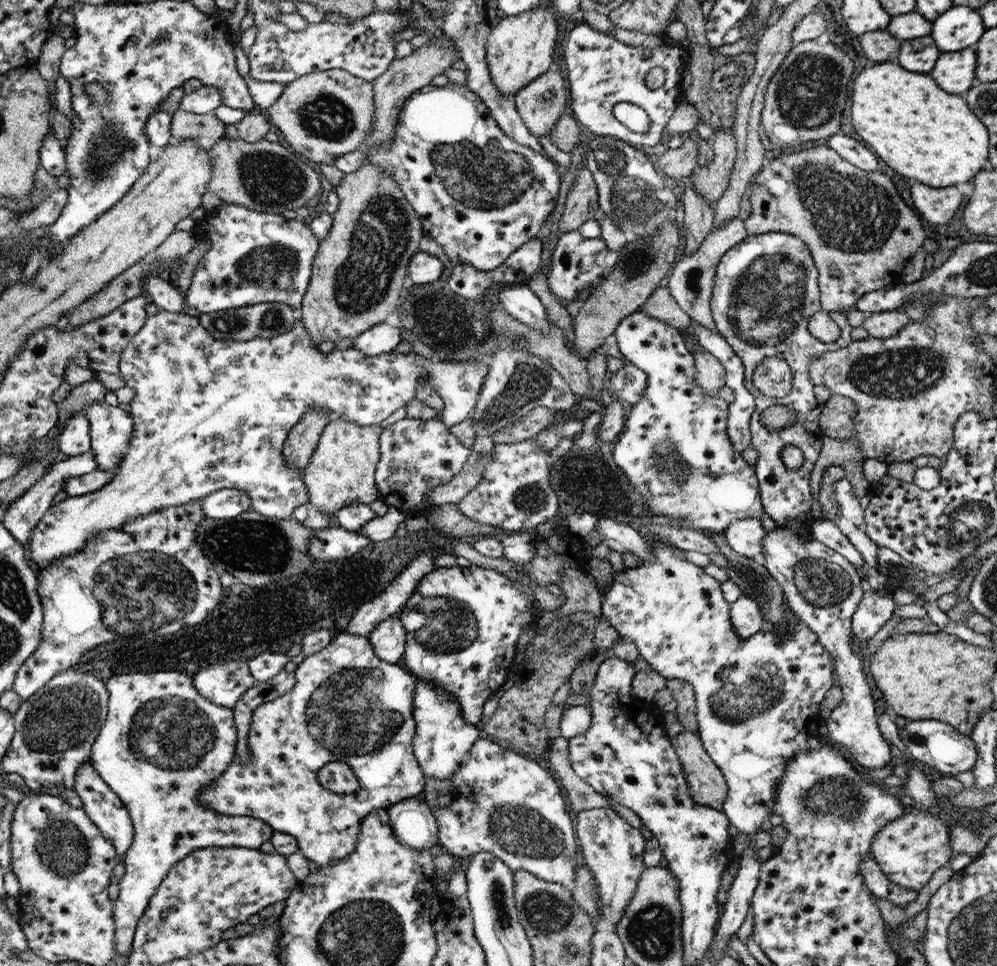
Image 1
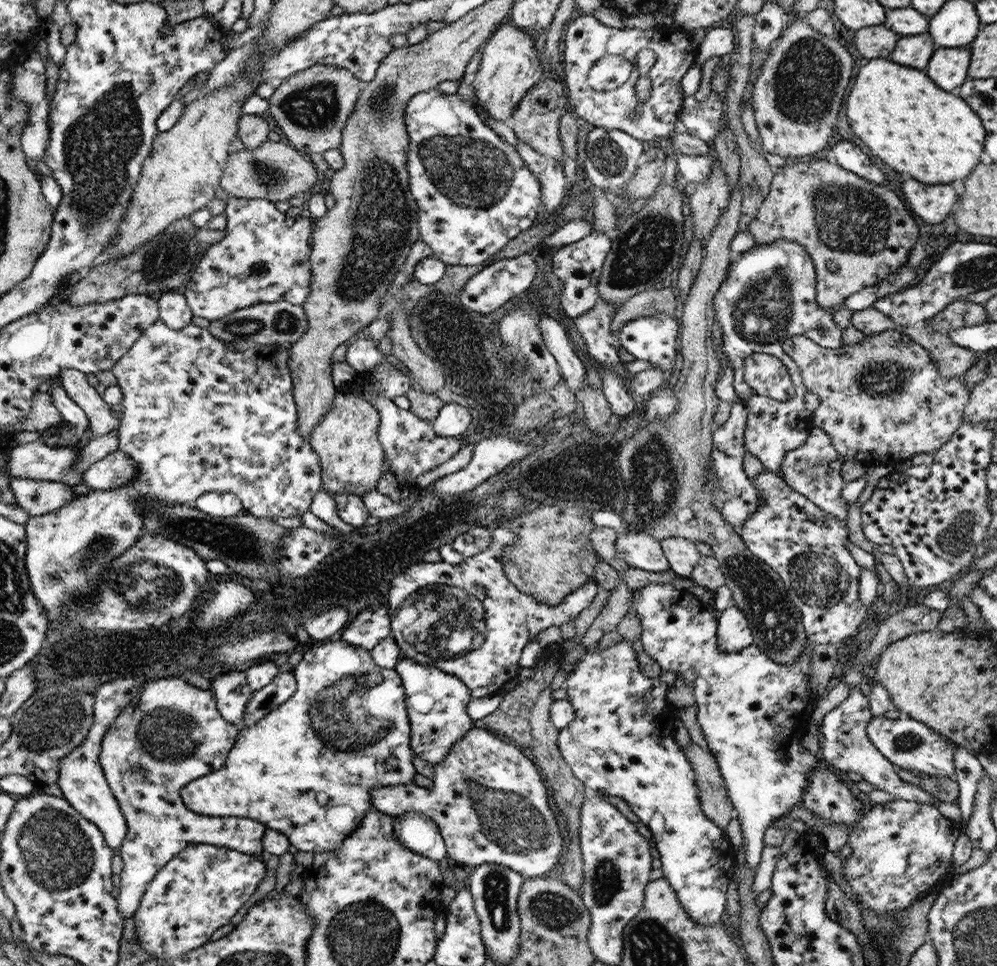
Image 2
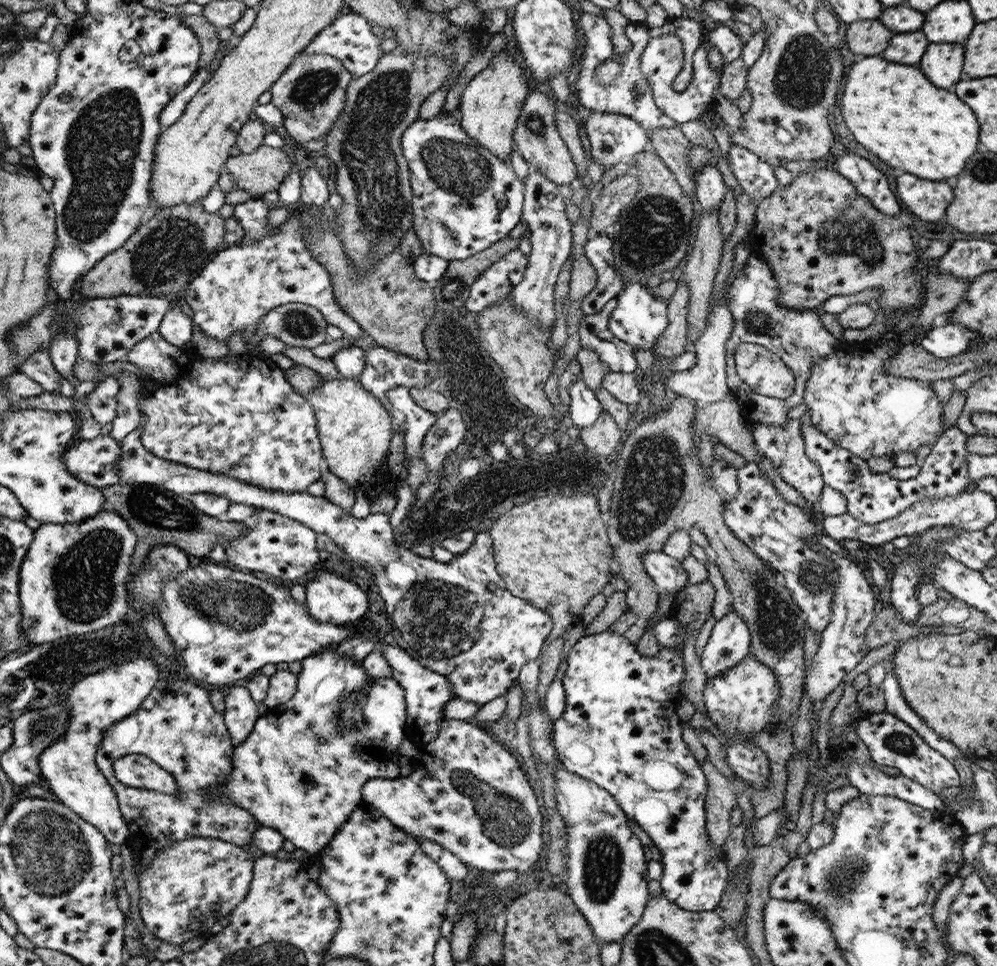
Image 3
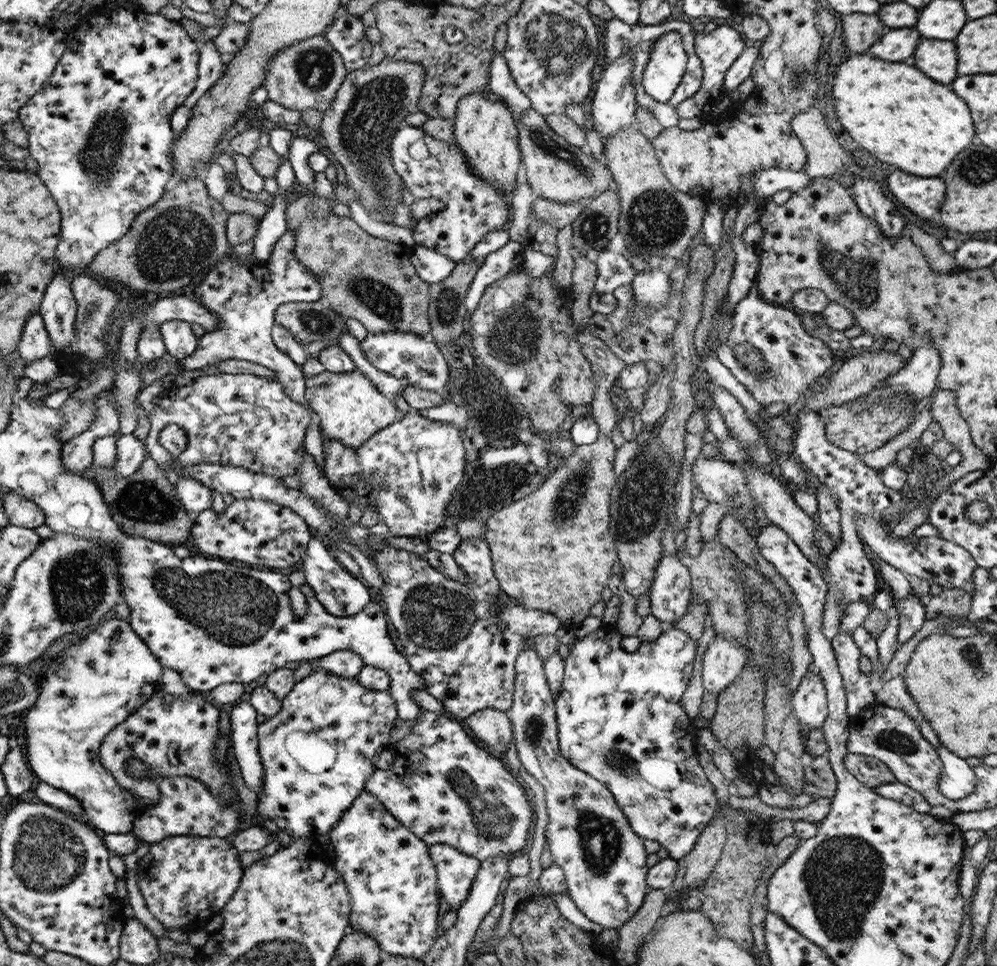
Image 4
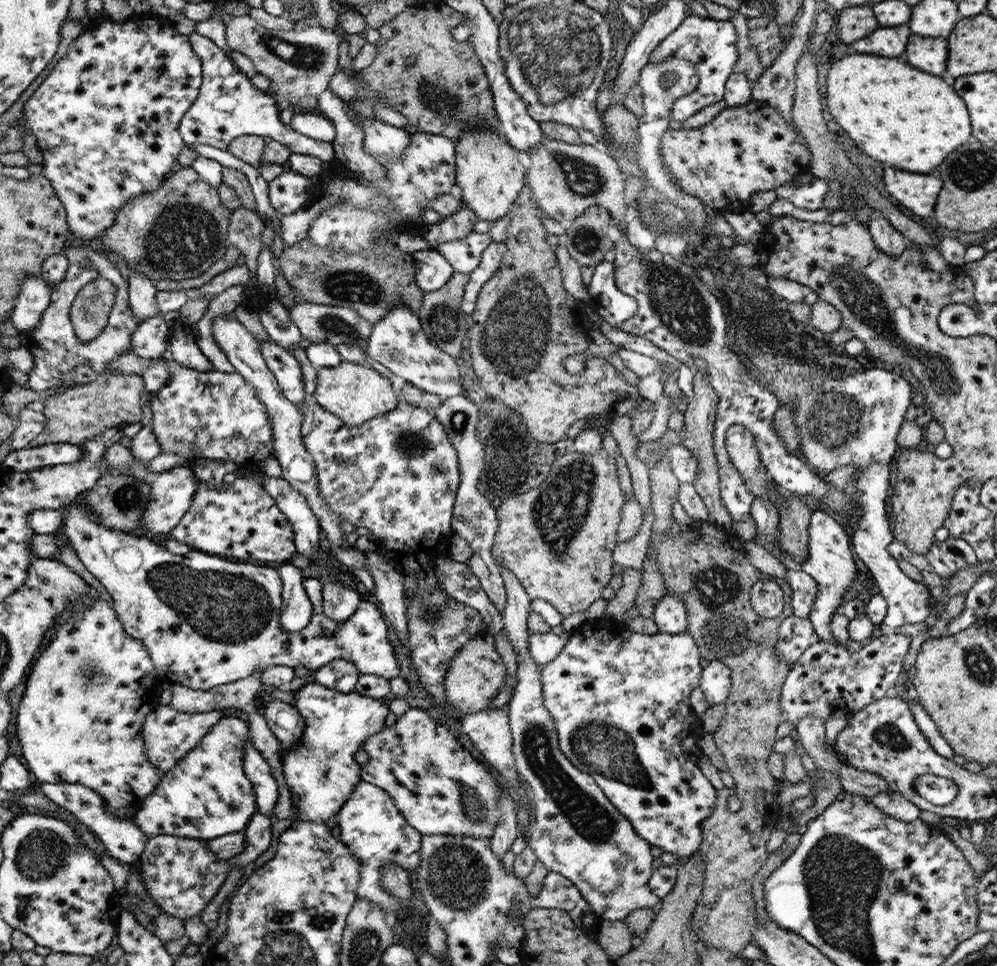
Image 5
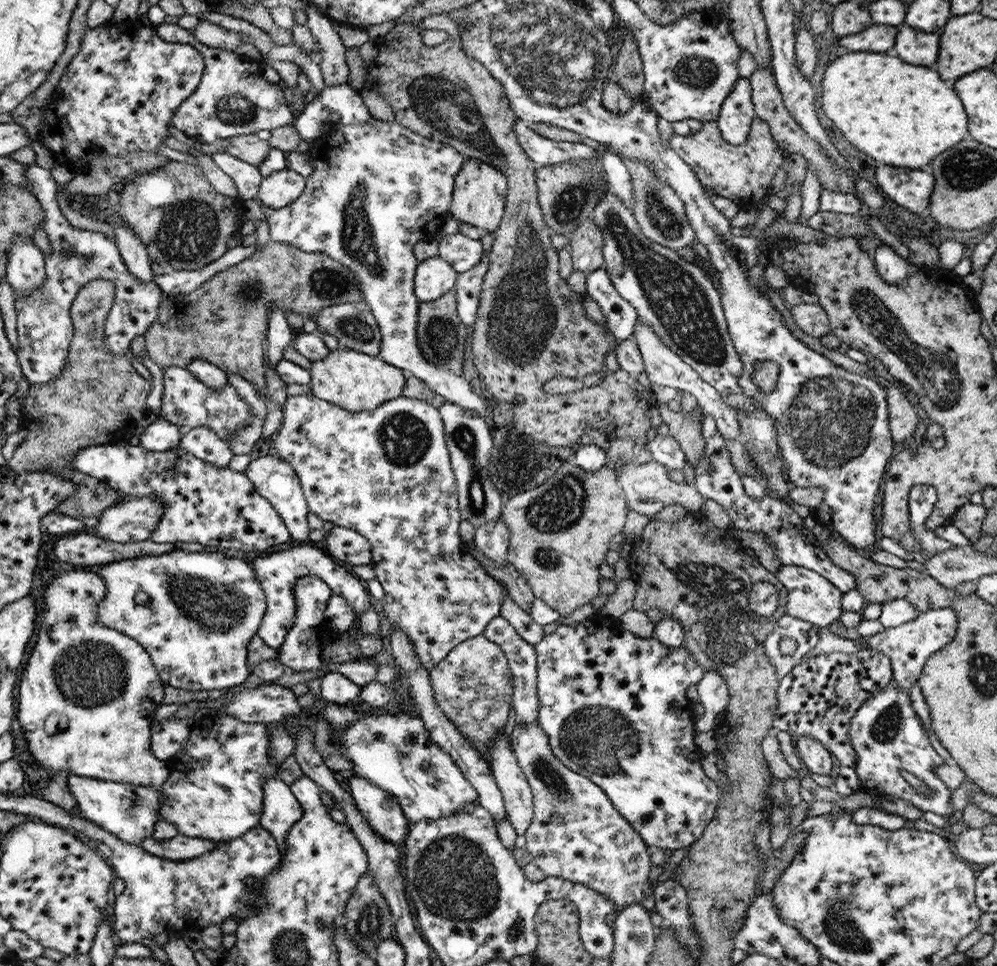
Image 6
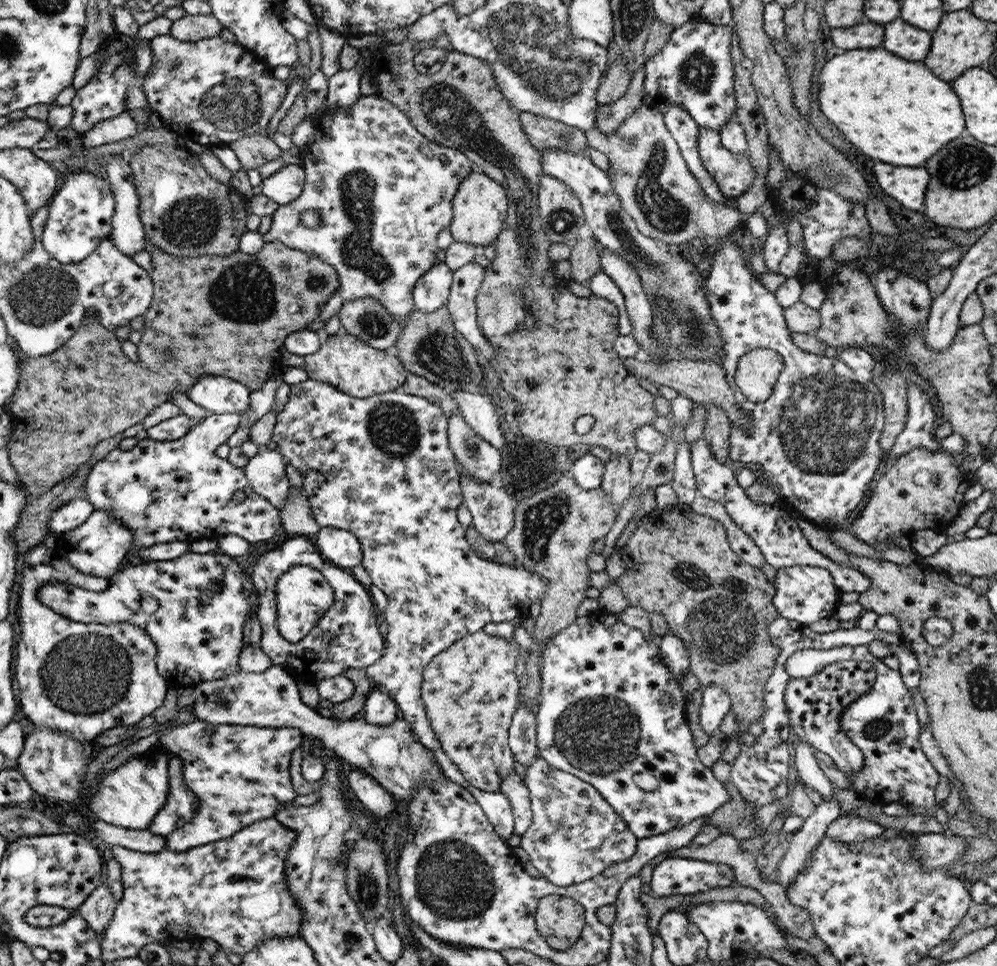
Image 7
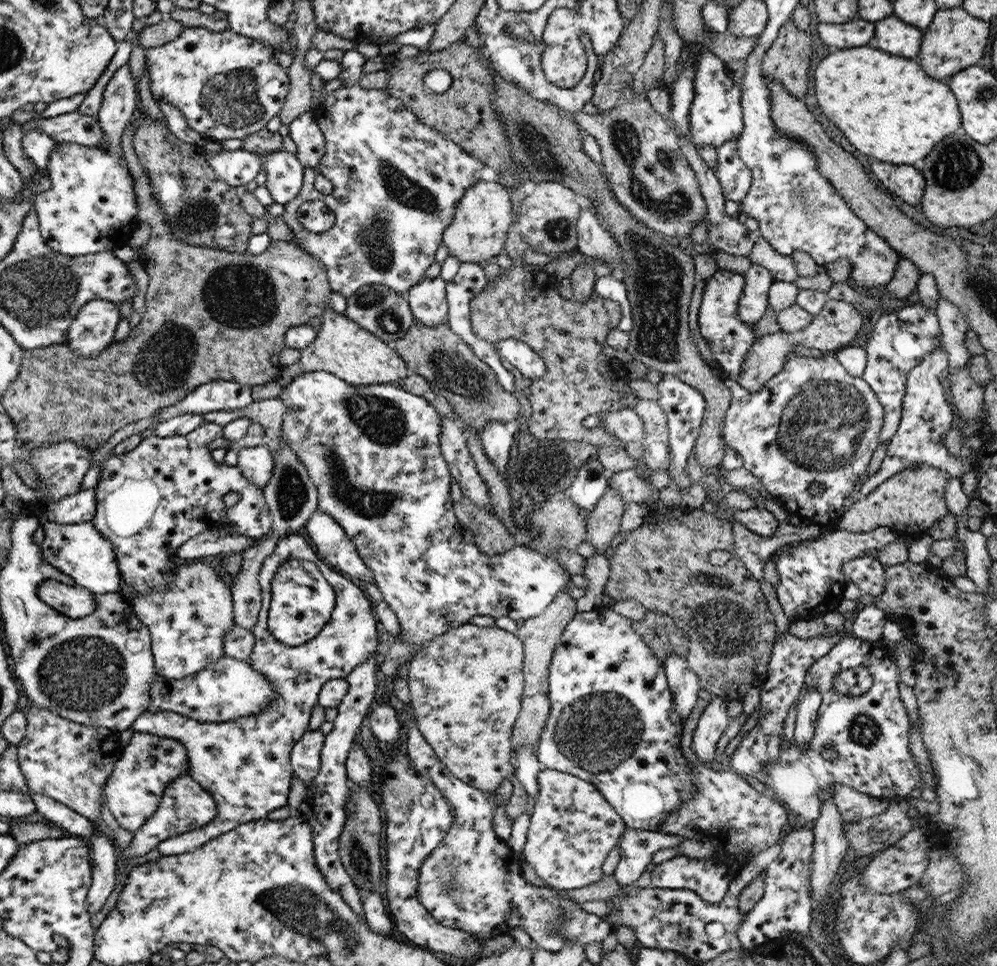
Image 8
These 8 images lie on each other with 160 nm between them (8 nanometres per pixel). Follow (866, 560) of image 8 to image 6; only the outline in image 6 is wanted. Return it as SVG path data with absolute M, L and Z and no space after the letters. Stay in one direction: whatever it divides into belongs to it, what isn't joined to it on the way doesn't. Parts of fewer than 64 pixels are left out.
M712 416L703 417L702 436L706 446L704 456L700 459L695 469L694 486L704 500L715 500L724 512L732 519L732 528L741 531L759 532L766 534L767 542L773 543L772 548L778 556L782 566L800 566L809 568L818 574L825 576L840 592L848 592L856 588L856 577L846 572L842 567L832 564L821 546L818 546L817 539L811 530L806 529L804 520L778 498L767 495L764 499L753 500L744 491L741 476L730 460L730 453L727 444L722 442L722 436L717 431L715 418Z

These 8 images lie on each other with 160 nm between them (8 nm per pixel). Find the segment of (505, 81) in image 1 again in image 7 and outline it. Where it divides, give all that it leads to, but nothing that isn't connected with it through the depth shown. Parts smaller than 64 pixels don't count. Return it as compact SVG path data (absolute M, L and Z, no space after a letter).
M471 171L460 183L452 199L453 217L450 232L455 241L476 246L486 246L496 240L507 217L508 197L499 182L484 173Z

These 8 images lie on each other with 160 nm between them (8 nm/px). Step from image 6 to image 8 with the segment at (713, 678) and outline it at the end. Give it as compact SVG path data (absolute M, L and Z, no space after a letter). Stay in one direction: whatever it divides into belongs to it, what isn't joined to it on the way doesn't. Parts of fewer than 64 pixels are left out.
M714 697L703 710L698 722L690 726L694 733L692 746L702 762L716 764L717 742L732 721L728 714L728 703L726 698Z

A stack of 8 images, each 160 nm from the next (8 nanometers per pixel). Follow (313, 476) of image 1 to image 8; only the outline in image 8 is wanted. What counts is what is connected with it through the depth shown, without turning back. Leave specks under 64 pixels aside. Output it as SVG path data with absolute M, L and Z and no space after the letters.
M331 306L322 314L322 324L317 332L317 338L309 347L303 348L300 352L301 357L298 363L285 366L277 380L251 388L253 401L275 399L280 396L280 392L284 390L286 385L292 383L295 376L304 372L328 371L335 373L348 384L358 385L395 384L411 373L391 343L374 336L368 329L362 328L357 321L350 320L348 316L345 316L345 313L334 312Z

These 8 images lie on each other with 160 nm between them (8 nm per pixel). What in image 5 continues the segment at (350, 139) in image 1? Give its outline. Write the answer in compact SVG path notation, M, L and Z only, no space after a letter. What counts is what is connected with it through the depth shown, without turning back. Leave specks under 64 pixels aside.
M247 15L230 18L230 24L226 28L226 44L232 52L247 56L256 67L256 73L266 76L266 79L271 81L270 91L279 95L284 103L292 100L295 104L299 102L300 98L318 97L329 89L333 77L337 75L342 45L341 38L335 32L321 28L318 24L299 27L292 32L270 30L262 27L256 20L250 19L250 16Z

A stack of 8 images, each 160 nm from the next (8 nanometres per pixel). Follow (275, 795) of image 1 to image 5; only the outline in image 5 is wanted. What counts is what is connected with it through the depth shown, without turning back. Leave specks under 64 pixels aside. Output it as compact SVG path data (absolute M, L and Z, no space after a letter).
M310 678L306 685L297 690L293 705L304 719L304 730L299 743L288 749L282 748L282 774L288 785L288 790L292 796L291 806L295 816L295 821L328 821L344 806L349 796L353 794L354 787L363 780L360 778L360 764L352 758L365 740L380 732L384 728L384 720L388 716L387 702L382 699L364 696L356 690L344 694L337 690L326 688L326 685L318 684Z

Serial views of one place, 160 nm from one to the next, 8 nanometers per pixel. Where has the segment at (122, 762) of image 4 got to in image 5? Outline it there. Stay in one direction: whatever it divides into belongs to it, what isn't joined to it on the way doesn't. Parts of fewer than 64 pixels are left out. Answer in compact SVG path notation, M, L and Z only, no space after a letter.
M169 705L156 708L146 718L141 732L150 762L153 762L162 774L168 773L169 770L176 767L178 761L184 759L192 749L197 747L197 744L205 738L210 728L219 720L222 720L223 717L222 712L216 709L203 713L185 713L173 709Z

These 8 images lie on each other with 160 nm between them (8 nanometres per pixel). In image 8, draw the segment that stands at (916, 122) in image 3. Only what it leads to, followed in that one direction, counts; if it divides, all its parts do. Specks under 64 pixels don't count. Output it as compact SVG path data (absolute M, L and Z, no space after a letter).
M868 46L826 56L814 70L814 88L822 112L844 132L848 142L862 154L888 164L924 160L962 122L956 98L946 84L930 78L914 60Z

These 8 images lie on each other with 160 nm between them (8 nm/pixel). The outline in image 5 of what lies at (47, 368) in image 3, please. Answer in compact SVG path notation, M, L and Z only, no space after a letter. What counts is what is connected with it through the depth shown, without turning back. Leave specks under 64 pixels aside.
M26 274L11 315L11 322L19 334L32 332L39 325L50 301L51 291L46 287L42 274Z

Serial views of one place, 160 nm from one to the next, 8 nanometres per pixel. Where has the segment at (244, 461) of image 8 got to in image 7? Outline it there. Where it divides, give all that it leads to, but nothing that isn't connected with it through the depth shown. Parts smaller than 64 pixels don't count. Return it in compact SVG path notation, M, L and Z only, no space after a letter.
M262 446L250 458L244 471L254 492L272 502L278 510L282 510L288 501L290 480L286 476L286 466L278 451Z

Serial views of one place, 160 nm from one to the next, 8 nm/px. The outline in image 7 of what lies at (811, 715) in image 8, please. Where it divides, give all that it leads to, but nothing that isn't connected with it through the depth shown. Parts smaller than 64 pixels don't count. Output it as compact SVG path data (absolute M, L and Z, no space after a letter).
M803 740L794 742L796 751L795 768L798 771L798 776L801 782L815 788L823 794L824 800L829 801L834 799L832 788L833 784L826 778L826 775L818 766L818 758L815 757L813 748Z

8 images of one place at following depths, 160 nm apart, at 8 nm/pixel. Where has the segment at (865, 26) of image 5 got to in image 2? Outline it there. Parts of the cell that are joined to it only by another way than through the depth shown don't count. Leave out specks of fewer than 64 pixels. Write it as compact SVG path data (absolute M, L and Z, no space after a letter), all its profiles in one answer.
M872 26L872 28L860 28L854 36L854 44L858 52L872 60L872 58L886 58L890 60L890 52L896 48L898 36L884 28L884 26Z

